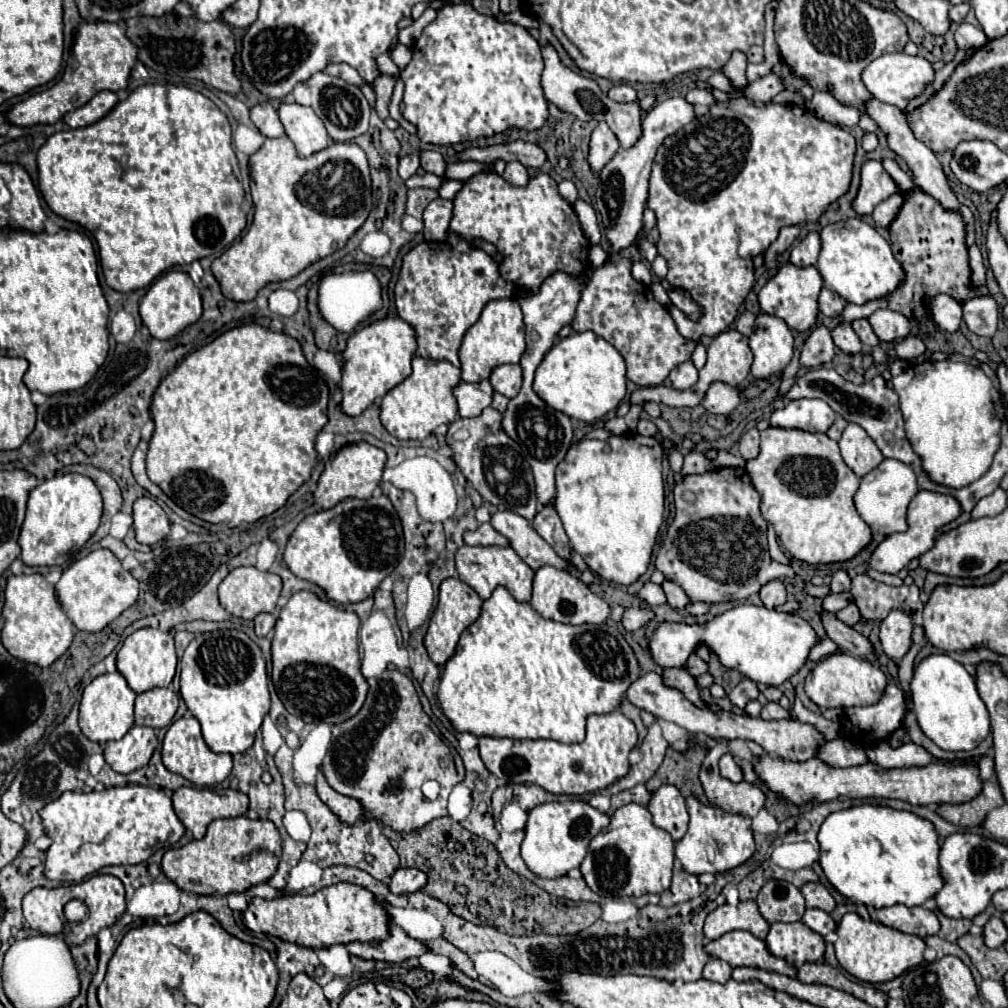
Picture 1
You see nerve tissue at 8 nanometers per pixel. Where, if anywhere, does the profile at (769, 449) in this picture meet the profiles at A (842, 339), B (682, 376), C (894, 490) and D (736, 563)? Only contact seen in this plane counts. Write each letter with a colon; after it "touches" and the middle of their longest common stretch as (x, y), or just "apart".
A: apart
B: apart
C: touches (856, 508)
D: touches (758, 493)

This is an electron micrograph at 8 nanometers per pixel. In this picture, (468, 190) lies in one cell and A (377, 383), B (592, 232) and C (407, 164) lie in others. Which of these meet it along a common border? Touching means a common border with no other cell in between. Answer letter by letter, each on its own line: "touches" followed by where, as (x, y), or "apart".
A: apart
B: touches (580, 225)
C: apart

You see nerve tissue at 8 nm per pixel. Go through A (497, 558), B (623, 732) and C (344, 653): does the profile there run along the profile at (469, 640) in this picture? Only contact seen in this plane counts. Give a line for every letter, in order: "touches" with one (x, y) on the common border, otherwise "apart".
A: touches (508, 591)
B: touches (550, 738)
C: apart

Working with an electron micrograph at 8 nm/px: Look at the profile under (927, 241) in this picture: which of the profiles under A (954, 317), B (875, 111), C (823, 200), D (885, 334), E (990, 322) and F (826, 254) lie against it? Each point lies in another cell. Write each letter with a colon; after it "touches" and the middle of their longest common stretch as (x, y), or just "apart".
A: touches (930, 305)
B: touches (947, 208)
C: apart
D: touches (900, 313)
E: touches (975, 297)
F: touches (902, 267)

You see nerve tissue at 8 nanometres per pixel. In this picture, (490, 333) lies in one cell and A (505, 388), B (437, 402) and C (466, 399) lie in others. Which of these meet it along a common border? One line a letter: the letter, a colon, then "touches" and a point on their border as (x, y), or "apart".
A: touches (501, 365)
B: touches (461, 373)
C: touches (475, 382)

